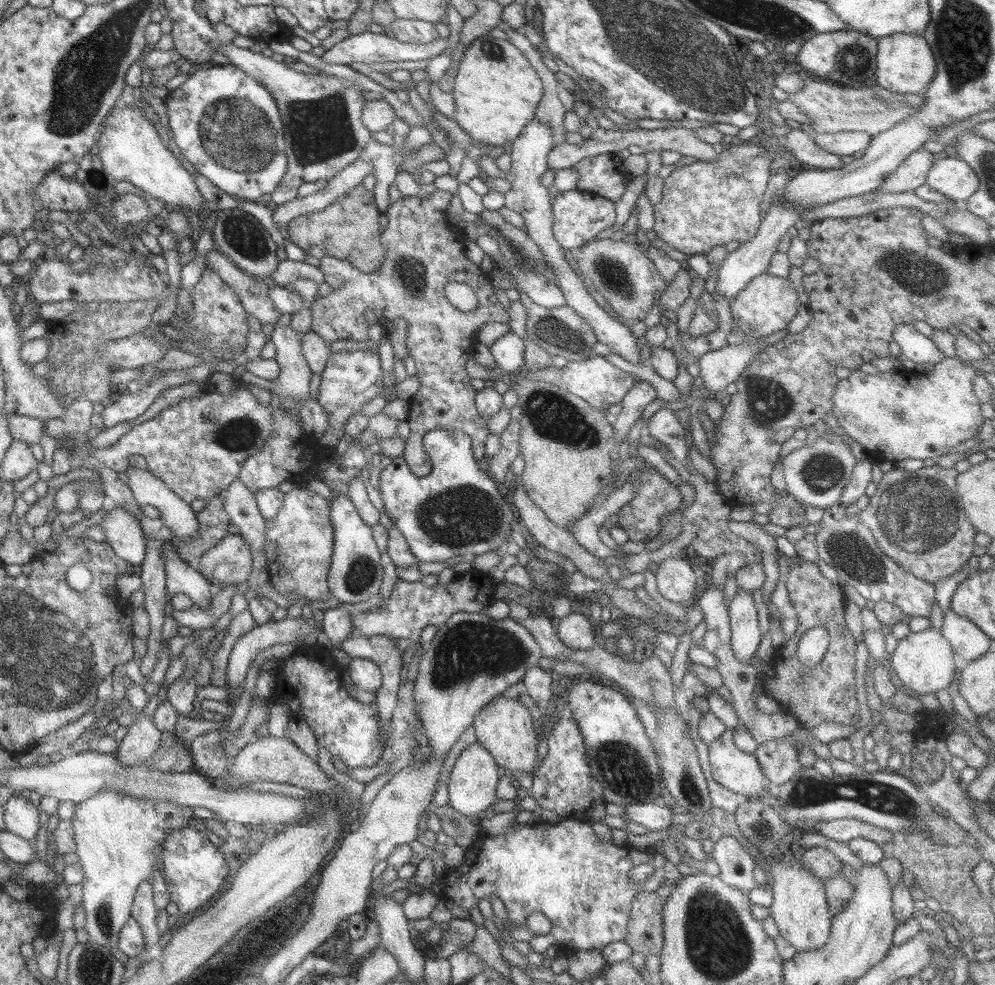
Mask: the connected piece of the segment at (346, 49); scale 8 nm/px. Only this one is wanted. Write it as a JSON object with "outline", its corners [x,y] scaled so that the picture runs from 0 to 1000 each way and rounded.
{"outline":[[[371,31],[363,35],[351,36],[343,43],[335,46],[331,51],[323,55],[323,62],[327,65],[338,65],[345,67],[354,67],[355,65],[388,64],[388,63],[417,63],[418,61],[427,61],[438,56],[443,56],[450,48],[449,40],[431,43],[430,45],[408,45],[403,44],[395,39],[383,35],[373,35]]]}

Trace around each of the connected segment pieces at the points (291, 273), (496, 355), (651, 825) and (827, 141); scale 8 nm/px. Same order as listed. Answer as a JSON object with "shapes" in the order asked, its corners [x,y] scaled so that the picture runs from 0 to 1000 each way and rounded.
{"shapes":[[[[286,262],[278,267],[278,271],[272,276],[268,287],[276,291],[284,291],[287,288],[294,288],[298,282],[315,284],[315,286],[319,286],[317,287],[319,289],[326,285],[325,278],[320,271]]],[[[509,338],[499,343],[490,353],[499,370],[499,377],[518,379],[526,371],[528,345],[518,338]]],[[[650,814],[647,817],[630,816],[624,817],[626,820],[626,832],[638,835],[640,839],[652,845],[670,842],[680,830],[677,829],[669,817],[665,815]]],[[[867,133],[817,135],[815,139],[825,152],[841,159],[855,158],[859,154],[868,153],[875,142],[875,137]]]]}

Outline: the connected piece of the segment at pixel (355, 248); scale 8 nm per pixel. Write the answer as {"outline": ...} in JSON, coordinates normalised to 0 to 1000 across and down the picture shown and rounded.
{"outline":[[[361,187],[331,209],[290,223],[287,227],[288,238],[292,248],[303,252],[309,260],[341,262],[352,266],[362,277],[375,277],[387,264],[387,252],[381,244],[384,235],[379,225],[381,217],[373,194]]]}

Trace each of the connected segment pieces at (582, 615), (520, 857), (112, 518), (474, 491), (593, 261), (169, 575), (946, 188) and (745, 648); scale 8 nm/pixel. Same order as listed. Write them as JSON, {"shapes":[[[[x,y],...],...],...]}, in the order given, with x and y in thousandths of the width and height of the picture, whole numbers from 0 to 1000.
{"shapes":[[[[588,620],[574,621],[559,629],[559,646],[566,657],[576,661],[592,660],[598,656],[597,646],[601,638],[592,631]]],[[[564,831],[558,838],[551,836],[540,839],[524,839],[524,837],[514,835],[513,841],[507,847],[495,849],[483,846],[477,851],[477,853],[475,853],[474,857],[467,863],[465,873],[458,880],[448,883],[443,890],[441,894],[443,907],[440,910],[446,914],[453,914],[455,918],[459,919],[459,921],[463,922],[463,924],[469,928],[471,922],[479,920],[483,912],[491,914],[495,909],[506,917],[510,932],[512,932],[512,936],[514,936],[516,940],[527,940],[528,932],[530,932],[534,926],[544,926],[544,928],[546,928],[546,930],[548,930],[548,932],[554,937],[554,942],[549,948],[536,948],[536,951],[532,953],[532,964],[534,966],[540,966],[540,969],[549,968],[554,961],[555,956],[560,959],[565,958],[566,960],[572,960],[572,962],[576,962],[576,964],[602,964],[613,956],[626,954],[626,951],[629,949],[629,938],[632,932],[633,916],[640,906],[656,906],[660,904],[662,899],[665,899],[666,895],[672,895],[675,901],[675,898],[684,891],[682,884],[678,882],[678,878],[674,877],[674,875],[670,875],[664,866],[651,867],[649,876],[652,876],[652,878],[656,880],[656,885],[654,885],[648,893],[636,897],[636,895],[630,891],[630,884],[637,879],[632,870],[632,860],[630,858],[616,858],[614,854],[602,853],[598,849],[596,843],[594,843],[592,836],[586,836],[574,831]]],[[[113,517],[105,522],[104,526],[97,528],[97,533],[102,535],[102,539],[106,543],[105,551],[108,552],[114,563],[132,575],[141,575],[144,570],[145,545],[140,530],[136,529],[127,519],[121,517]]],[[[432,437],[431,439],[425,441],[425,445],[423,447],[425,452],[426,460],[430,463],[432,467],[432,478],[431,481],[427,483],[420,484],[412,479],[411,474],[407,471],[407,467],[403,465],[403,463],[399,463],[393,466],[393,470],[388,474],[382,475],[381,480],[381,494],[379,495],[379,501],[381,501],[381,506],[383,507],[383,512],[385,512],[385,521],[391,525],[393,529],[393,534],[396,535],[403,545],[406,547],[408,551],[409,557],[411,561],[415,562],[414,564],[420,571],[426,572],[445,572],[447,569],[451,569],[451,566],[455,566],[456,564],[464,563],[466,561],[473,561],[476,563],[485,562],[487,560],[495,560],[498,556],[506,558],[508,553],[508,548],[512,545],[514,529],[520,529],[520,525],[518,524],[516,514],[514,514],[511,508],[511,502],[509,502],[505,493],[499,492],[499,489],[489,481],[489,479],[485,479],[481,477],[478,472],[478,467],[473,457],[473,447],[469,443],[469,441],[465,441],[461,439],[461,437]]],[[[604,242],[592,245],[578,257],[579,272],[594,286],[600,298],[612,309],[620,319],[622,327],[632,333],[632,329],[646,326],[656,310],[656,301],[670,291],[670,286],[659,278],[658,270],[640,247],[617,245]]],[[[167,550],[164,558],[166,573],[165,599],[169,605],[184,603],[192,609],[198,617],[208,617],[212,606],[219,597],[202,585],[198,578],[190,576],[185,570],[178,566],[171,550]]],[[[959,158],[940,161],[929,186],[952,203],[967,207],[982,193],[984,183],[970,164]]],[[[740,600],[731,613],[731,625],[736,666],[739,671],[750,673],[759,666],[765,648],[756,601]]]]}

